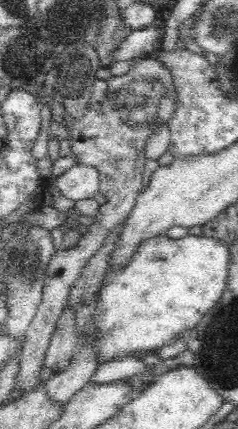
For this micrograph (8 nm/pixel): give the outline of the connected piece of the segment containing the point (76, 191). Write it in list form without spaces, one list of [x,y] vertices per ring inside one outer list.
[[[88,165],[72,166],[62,176],[58,176],[55,185],[66,198],[78,200],[92,198],[99,192],[98,169]]]

